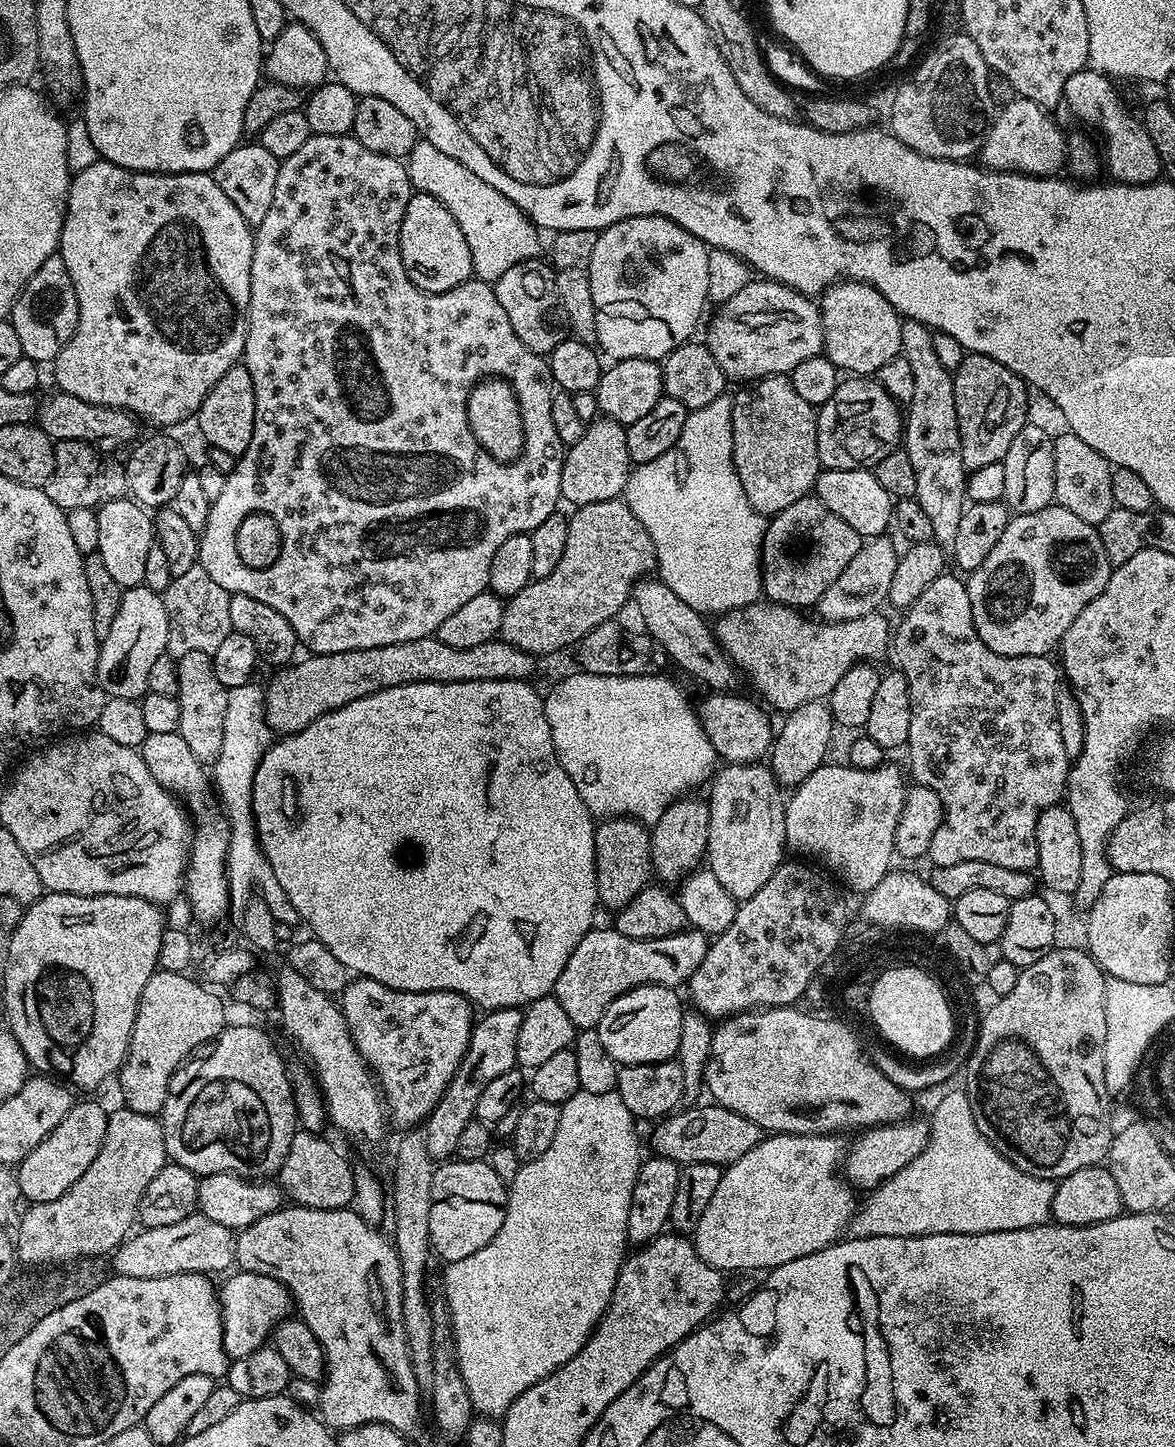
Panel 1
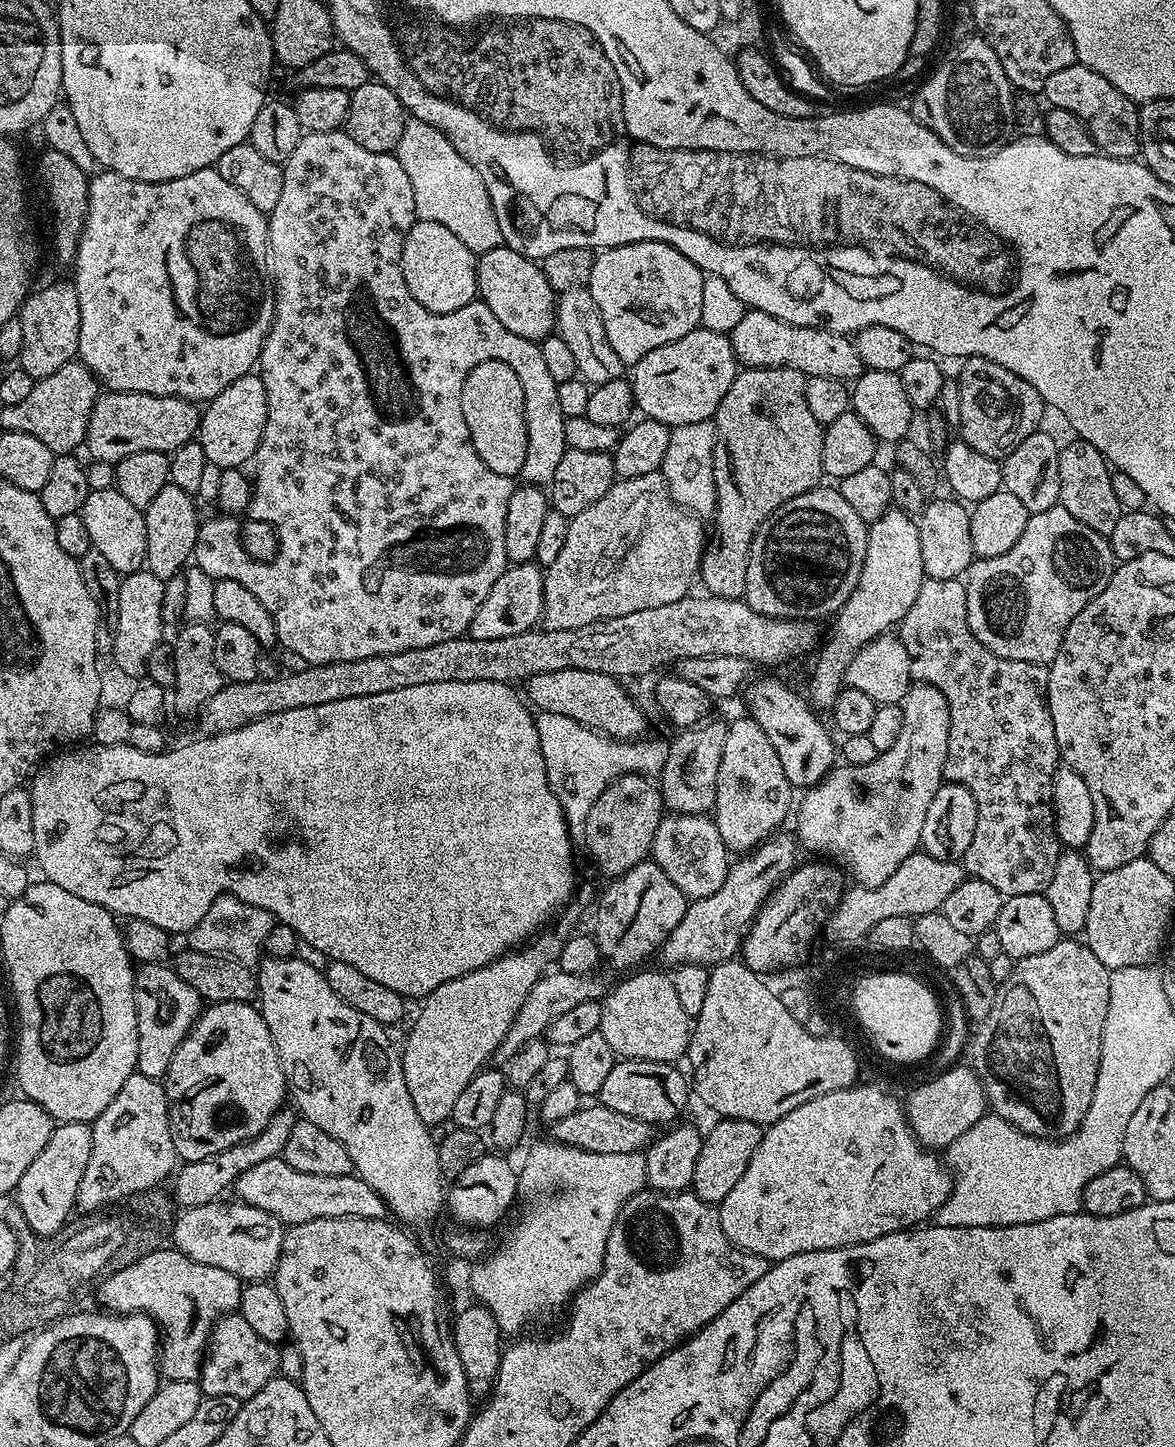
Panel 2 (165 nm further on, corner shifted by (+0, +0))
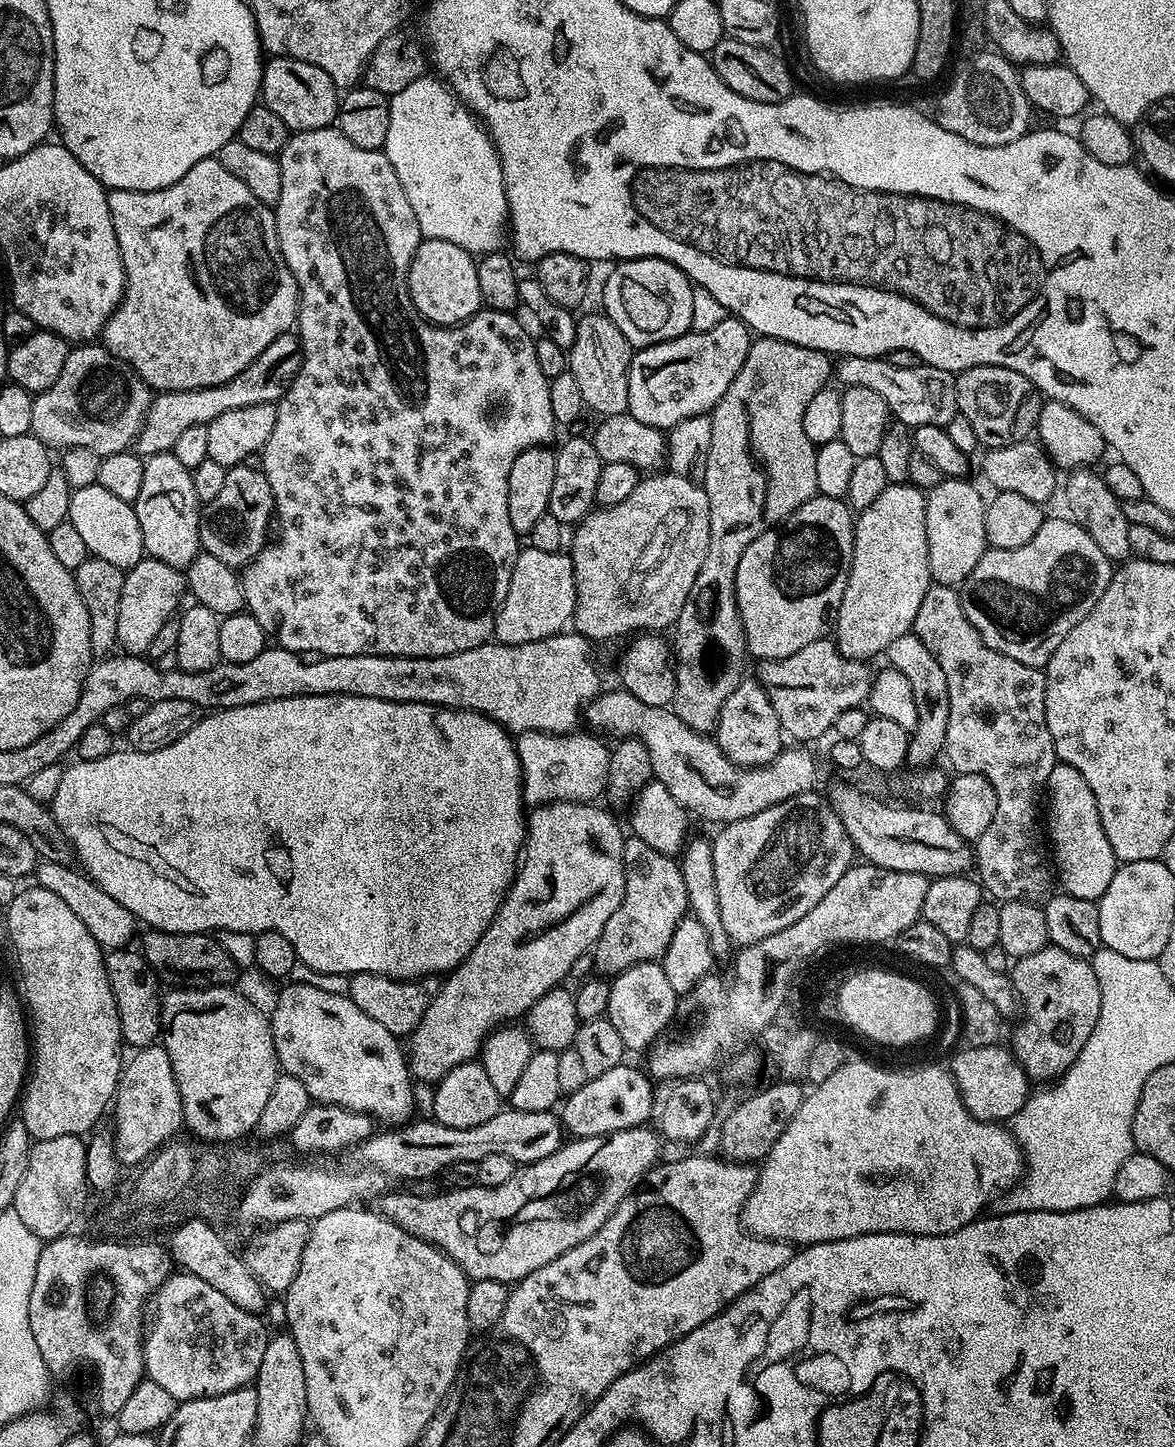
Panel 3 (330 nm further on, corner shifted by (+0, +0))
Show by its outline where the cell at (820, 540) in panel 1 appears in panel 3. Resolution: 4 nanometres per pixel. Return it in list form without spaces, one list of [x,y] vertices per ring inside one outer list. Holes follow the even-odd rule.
[[[819,494],[810,497],[794,514],[790,514],[775,528],[766,530],[766,534],[758,534],[750,546],[746,546],[746,554],[742,554],[742,562],[738,562],[738,574],[736,575],[736,605],[740,611],[740,621],[744,627],[744,643],[747,651],[757,656],[757,661],[781,660],[790,658],[790,654],[798,654],[802,646],[810,646],[810,642],[823,640],[833,631],[836,611],[842,602],[842,594],[846,590],[846,582],[850,578],[850,566],[852,565],[852,555],[854,554],[854,523],[853,509],[838,496],[821,496]]]

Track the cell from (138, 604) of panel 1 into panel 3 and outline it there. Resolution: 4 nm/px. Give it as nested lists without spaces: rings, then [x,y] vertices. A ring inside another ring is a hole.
[[[145,558],[127,569],[122,586],[122,602],[118,602],[117,645],[128,654],[144,654],[150,642],[157,637],[158,630],[168,619],[177,615],[181,607],[180,595],[183,597],[185,592],[186,580],[181,569],[166,566],[166,562]]]

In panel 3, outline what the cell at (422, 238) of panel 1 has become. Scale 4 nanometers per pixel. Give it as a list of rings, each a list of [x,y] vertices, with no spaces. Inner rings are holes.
[[[421,239],[418,250],[412,255],[408,289],[416,311],[429,324],[462,324],[482,308],[476,260],[473,253],[462,250],[462,246],[454,246],[454,242]]]

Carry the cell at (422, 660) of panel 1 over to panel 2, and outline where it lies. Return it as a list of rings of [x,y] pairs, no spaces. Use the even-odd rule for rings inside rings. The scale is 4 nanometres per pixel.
[[[550,670],[548,674],[534,674],[528,679],[526,700],[540,712],[566,714],[566,718],[574,718],[574,722],[585,724],[590,730],[610,736],[613,740],[632,742],[645,735],[644,712],[620,684],[623,683],[617,677],[594,670]]]

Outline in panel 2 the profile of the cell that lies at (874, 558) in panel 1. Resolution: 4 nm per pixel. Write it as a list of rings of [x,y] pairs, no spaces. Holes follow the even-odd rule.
[[[689,594],[683,596],[678,602],[670,602],[666,606],[654,606],[654,610],[634,610],[634,614],[622,614],[622,618],[610,618],[609,620],[599,620],[590,626],[578,626],[574,630],[550,630],[543,626],[531,628],[528,632],[522,634],[510,634],[510,638],[465,638],[459,636],[453,640],[446,642],[438,642],[434,646],[422,646],[414,650],[406,650],[398,654],[382,654],[374,658],[358,658],[350,662],[334,662],[333,664],[314,664],[311,666],[300,666],[297,672],[288,672],[285,676],[273,674],[267,678],[257,678],[250,682],[231,682],[225,683],[223,688],[218,690],[218,694],[214,694],[214,698],[210,698],[210,702],[206,702],[200,707],[199,712],[195,713],[197,737],[217,736],[223,732],[230,730],[238,730],[242,726],[246,726],[255,720],[266,718],[270,714],[282,714],[282,710],[298,710],[302,706],[322,706],[322,702],[338,702],[342,698],[366,698],[370,694],[386,694],[390,690],[402,690],[406,686],[423,686],[426,682],[474,682],[475,680],[497,680],[503,684],[512,684],[520,680],[527,682],[534,674],[548,674],[550,670],[562,670],[563,668],[573,668],[574,670],[594,670],[601,672],[607,676],[615,676],[617,678],[625,678],[624,676],[644,676],[647,672],[652,672],[655,668],[660,668],[663,664],[668,666],[675,665],[676,661],[682,658],[702,658],[703,656],[733,656],[734,658],[742,658],[743,660],[753,662],[755,664],[782,664],[786,660],[792,660],[795,656],[804,656],[808,651],[815,649],[822,640],[821,625],[814,620],[779,620],[773,616],[763,616],[758,614],[743,599],[730,600],[721,596],[711,594],[703,594],[704,596],[695,596]]]

